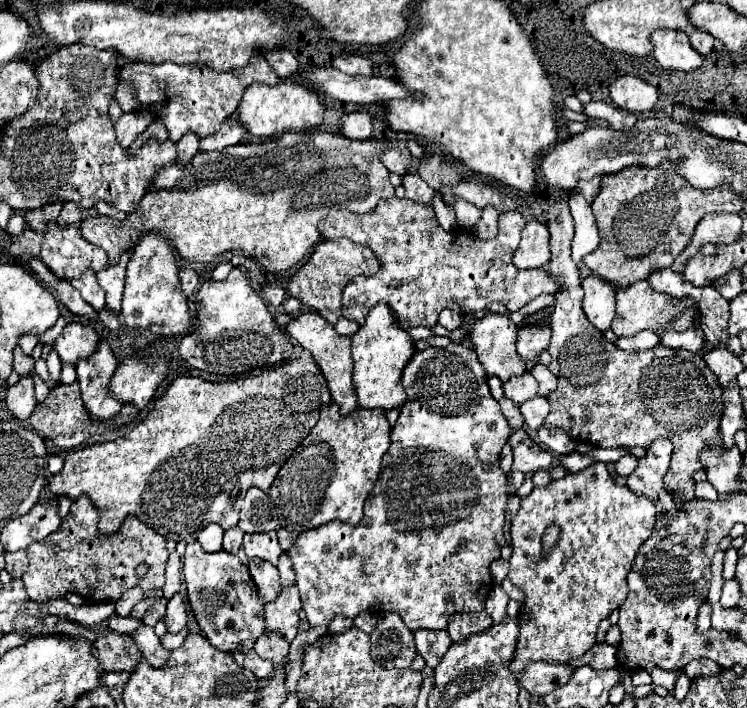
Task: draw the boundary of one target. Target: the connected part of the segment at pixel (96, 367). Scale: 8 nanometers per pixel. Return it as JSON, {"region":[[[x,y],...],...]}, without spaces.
{"region":[[[106,342],[100,344],[100,352],[96,352],[92,360],[82,360],[76,364],[84,408],[92,420],[108,420],[122,408],[118,400],[112,400],[104,392],[108,386],[108,376],[112,376],[112,366],[116,366],[116,356]]]}

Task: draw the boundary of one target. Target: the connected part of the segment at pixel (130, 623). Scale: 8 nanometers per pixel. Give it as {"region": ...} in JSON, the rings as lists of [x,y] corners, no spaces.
{"region":[[[112,615],[107,620],[108,626],[119,634],[128,634],[140,627],[143,622],[140,619],[126,616],[125,618]]]}

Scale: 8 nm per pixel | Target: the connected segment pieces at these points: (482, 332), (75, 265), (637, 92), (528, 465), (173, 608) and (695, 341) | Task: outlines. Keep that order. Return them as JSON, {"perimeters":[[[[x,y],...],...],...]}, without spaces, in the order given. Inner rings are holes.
{"perimeters":[[[[494,312],[480,318],[470,330],[474,350],[484,370],[490,376],[498,376],[502,382],[506,382],[510,376],[520,376],[526,372],[526,362],[516,354],[516,336],[518,336],[518,326],[506,314],[494,314]]],[[[54,222],[44,234],[40,260],[56,276],[72,280],[80,278],[88,268],[94,272],[104,268],[108,256],[102,248],[96,248],[80,236],[80,226],[60,226]]],[[[620,76],[610,86],[610,98],[622,110],[648,112],[658,102],[658,88],[650,86],[638,76]]],[[[522,428],[514,430],[508,438],[508,444],[514,450],[512,470],[520,470],[524,474],[534,474],[536,470],[548,470],[552,464],[550,452],[540,448]]],[[[174,594],[168,600],[164,624],[166,624],[168,632],[180,632],[186,626],[186,622],[188,622],[188,618],[186,618],[186,606],[182,602],[182,596],[180,594]]],[[[694,326],[684,332],[666,332],[660,342],[668,348],[680,348],[680,350],[690,350],[690,352],[700,352],[706,346],[704,332],[700,326]]]]}

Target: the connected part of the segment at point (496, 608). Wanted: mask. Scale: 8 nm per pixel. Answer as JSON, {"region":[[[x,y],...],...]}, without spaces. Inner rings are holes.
{"region":[[[494,586],[486,598],[486,612],[492,616],[494,622],[502,622],[506,620],[506,604],[508,604],[508,596],[502,590],[502,586]]]}

